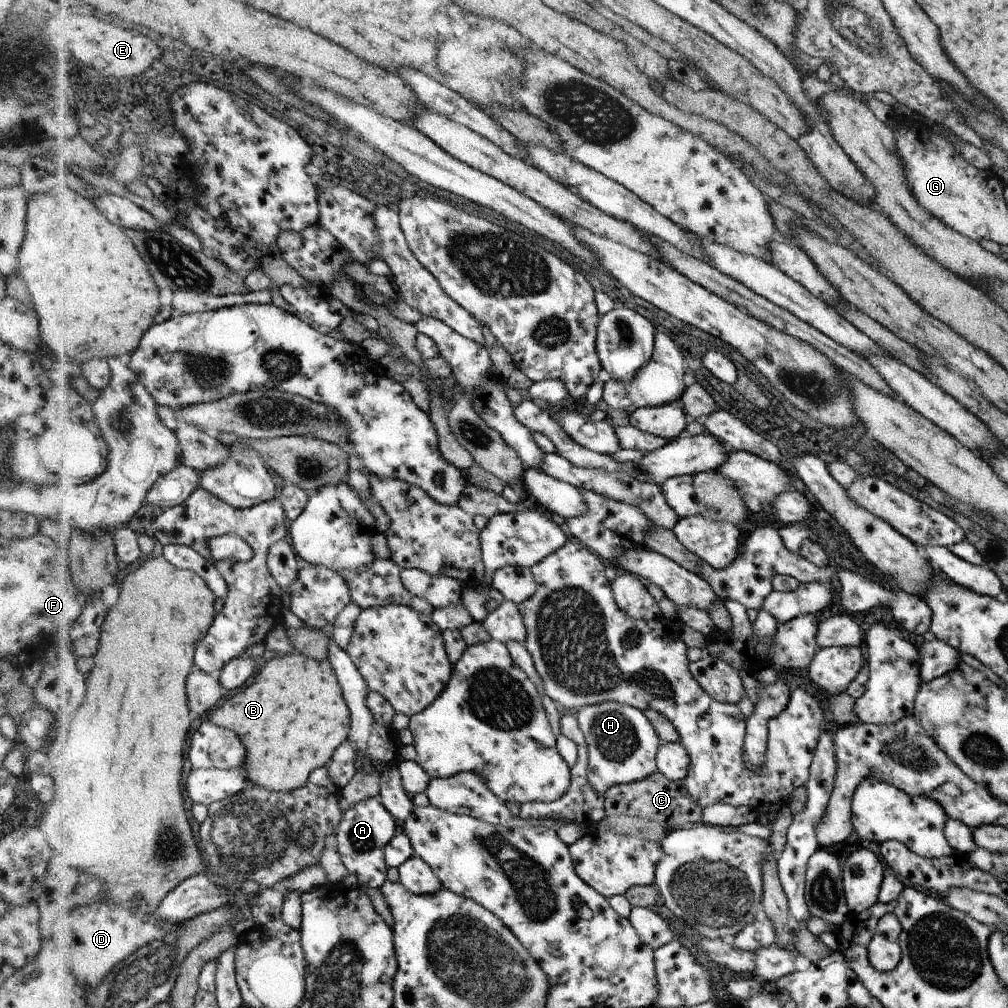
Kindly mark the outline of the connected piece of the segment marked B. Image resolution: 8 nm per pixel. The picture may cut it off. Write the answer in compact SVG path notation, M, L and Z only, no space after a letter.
M297 651L273 658L256 682L240 691L212 711L210 720L246 736L248 762L244 773L249 782L256 780L274 792L300 790L318 766L327 767L332 754L348 738L348 702L342 698L341 684L328 659L314 660Z

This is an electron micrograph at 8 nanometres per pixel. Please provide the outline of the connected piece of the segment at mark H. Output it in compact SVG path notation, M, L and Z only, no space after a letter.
M608 701L580 708L575 718L588 744L588 780L598 794L605 794L616 784L644 780L657 771L657 752L662 741L644 711Z

